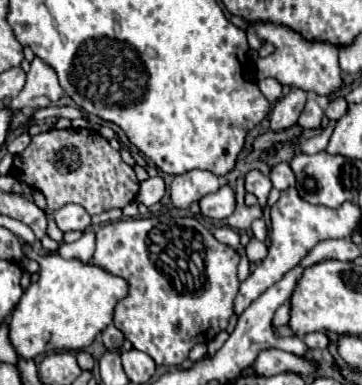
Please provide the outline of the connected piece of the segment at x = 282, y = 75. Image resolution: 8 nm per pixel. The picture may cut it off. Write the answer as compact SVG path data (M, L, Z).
M257 21L257 23L251 23L251 27L255 29L255 33L261 41L271 43L275 47L275 51L269 57L257 59L257 63L255 63L257 79L275 77L281 85L315 91L319 95L329 95L341 87L341 69L337 63L335 45L331 45L327 41L307 41L305 37L301 37L301 33L297 33L285 25L269 23L269 21Z

